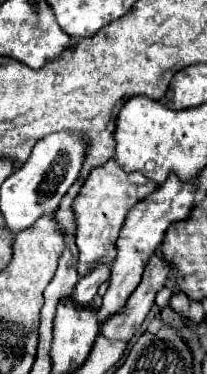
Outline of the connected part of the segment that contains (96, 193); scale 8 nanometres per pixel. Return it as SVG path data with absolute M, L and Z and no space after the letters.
M113 159L95 167L85 179L79 195L73 201L73 215L77 227L77 249L79 249L79 277L91 273L99 265L109 265L115 259L115 241L119 229L129 213L141 199L151 195L157 189L157 183L149 181L141 171L125 173Z

